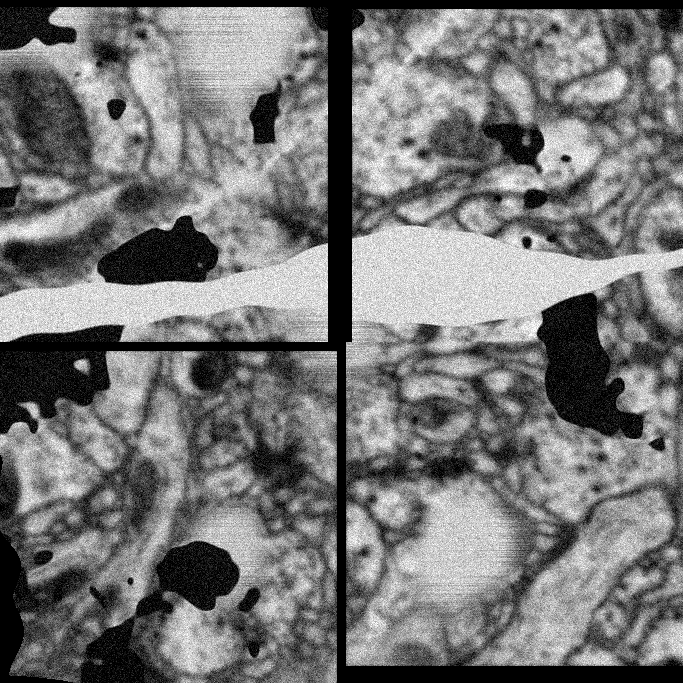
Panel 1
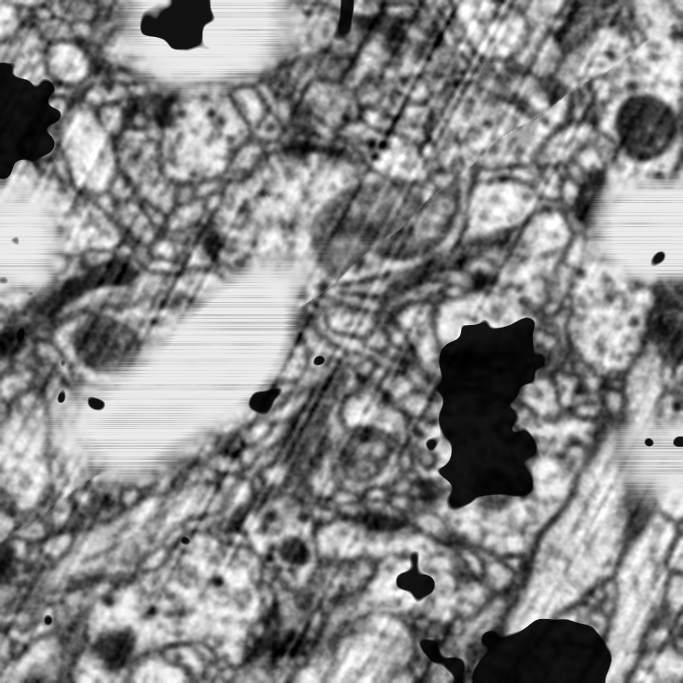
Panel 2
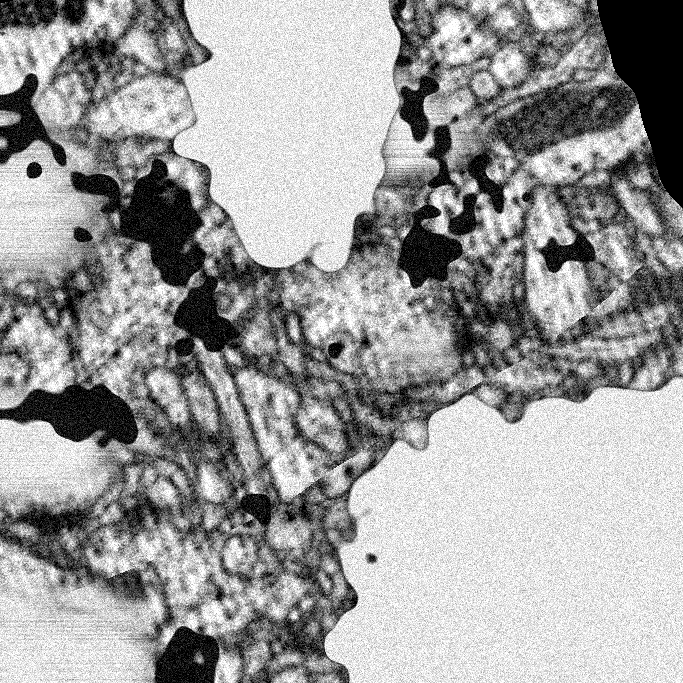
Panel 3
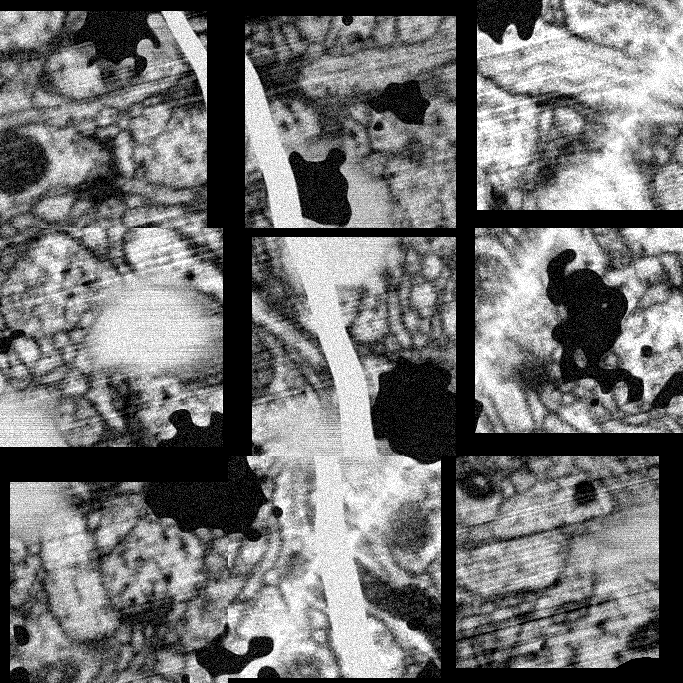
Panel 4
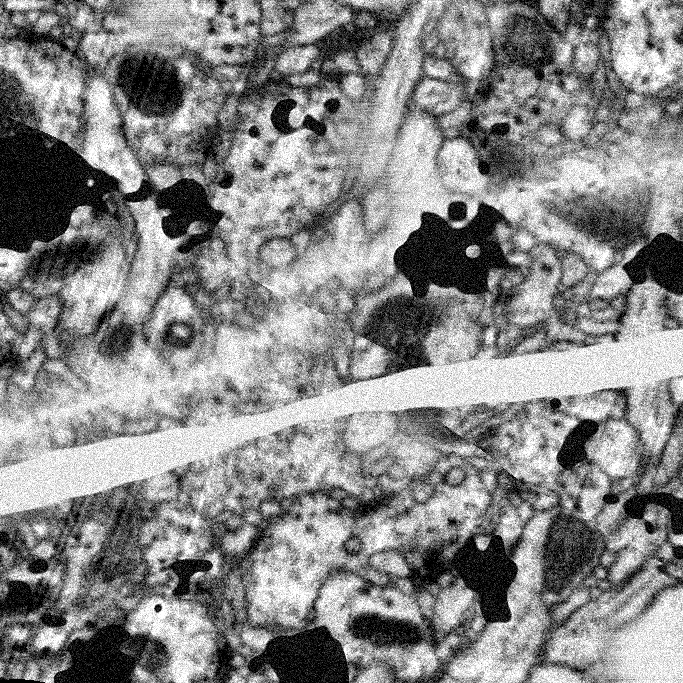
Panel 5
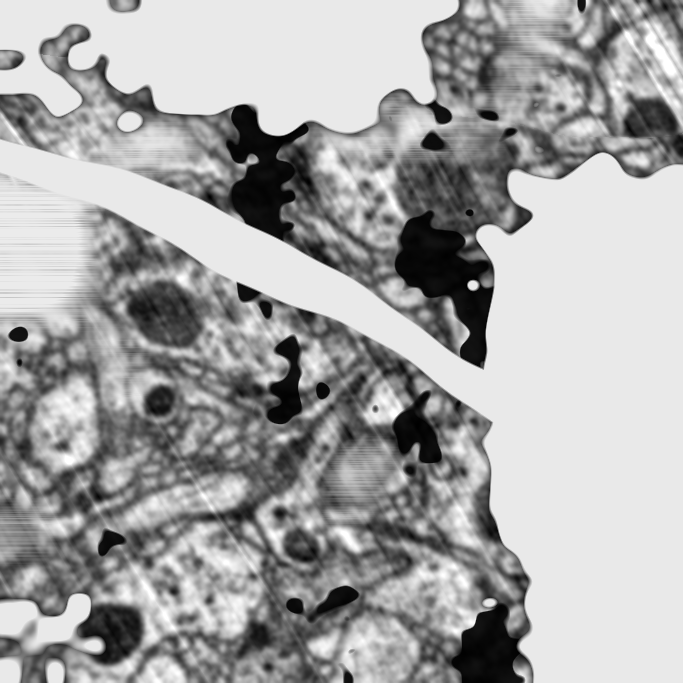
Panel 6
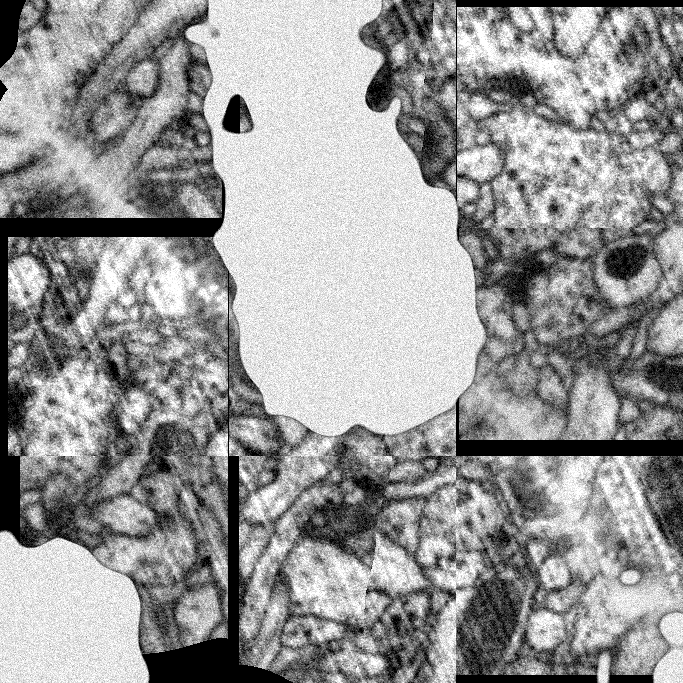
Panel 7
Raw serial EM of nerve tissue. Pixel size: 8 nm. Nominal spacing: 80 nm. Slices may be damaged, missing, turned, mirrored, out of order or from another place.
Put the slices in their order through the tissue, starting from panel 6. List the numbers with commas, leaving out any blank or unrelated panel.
6, 2, 4, 1, 3, 7, 5

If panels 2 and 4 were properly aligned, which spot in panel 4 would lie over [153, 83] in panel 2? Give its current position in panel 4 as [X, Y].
[126, 633]

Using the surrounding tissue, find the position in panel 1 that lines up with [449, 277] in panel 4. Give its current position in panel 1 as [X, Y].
[473, 389]

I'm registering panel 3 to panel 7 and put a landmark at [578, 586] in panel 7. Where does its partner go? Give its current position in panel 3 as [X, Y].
[461, 71]

